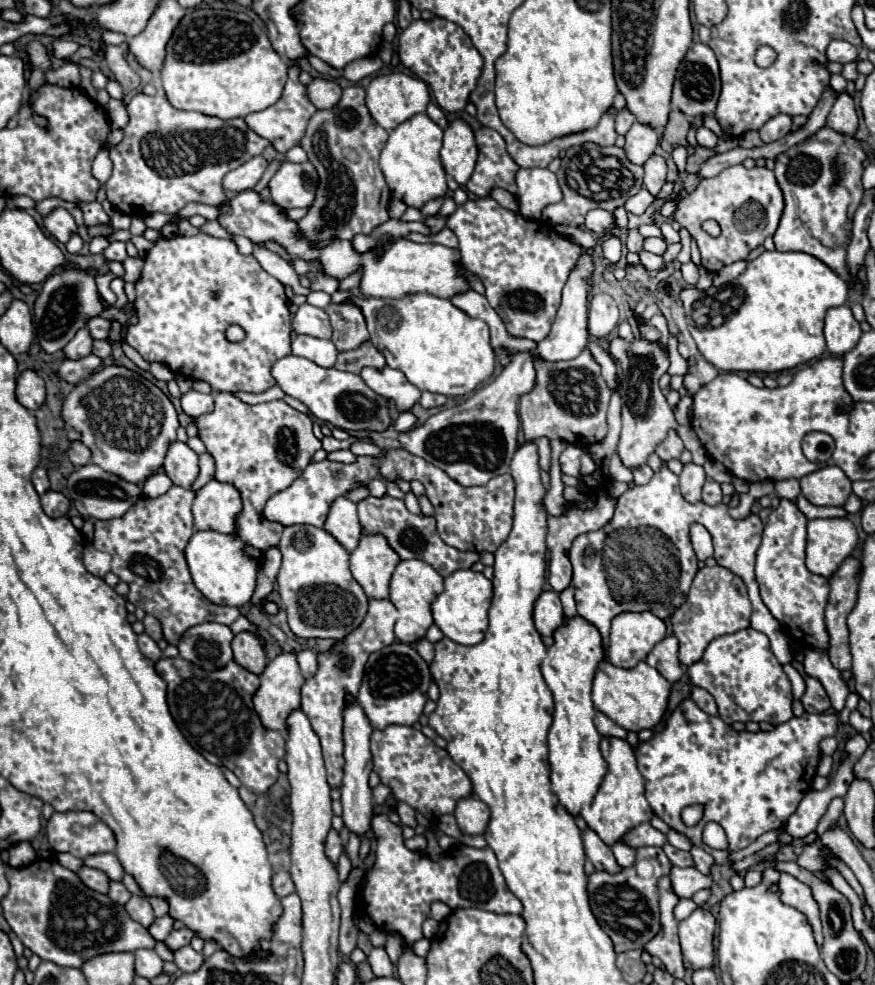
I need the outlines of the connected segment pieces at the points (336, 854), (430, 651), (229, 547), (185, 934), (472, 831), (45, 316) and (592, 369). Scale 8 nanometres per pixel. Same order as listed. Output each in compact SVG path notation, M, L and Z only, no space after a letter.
M330 830L328 838L326 838L324 852L326 852L328 860L330 860L334 866L338 866L338 858L340 858L340 854L342 854L342 842L340 842L340 836L338 836L334 830Z
M426 638L418 640L418 642L416 642L415 644L415 649L428 664L432 662L434 657L434 645Z
M214 530L194 532L184 552L186 552L186 562L188 562L196 588L210 602L220 604L220 606L240 608L252 600L252 594L256 590L258 564L252 558L244 556L244 542L240 538L220 534Z
M180 928L180 930L174 930L174 932L168 934L166 944L168 944L172 950L178 950L178 948L182 948L182 946L188 946L194 936L196 936L196 934L194 934L190 928Z
M476 796L460 800L454 816L456 816L460 832L468 834L468 836L484 834L484 830L488 828L488 822L490 822L488 806L482 800L478 800Z
M64 270L60 274L50 276L44 282L42 292L34 304L34 324L36 324L38 344L48 354L62 350L74 338L74 334L102 310L104 306L100 302L96 282L92 280L92 274L88 270Z
M586 348L580 356L556 364L540 364L536 368L536 388L520 398L518 414L526 442L534 442L542 436L560 438L568 444L590 446L604 440L606 412L610 402L610 390L600 374L600 364Z

